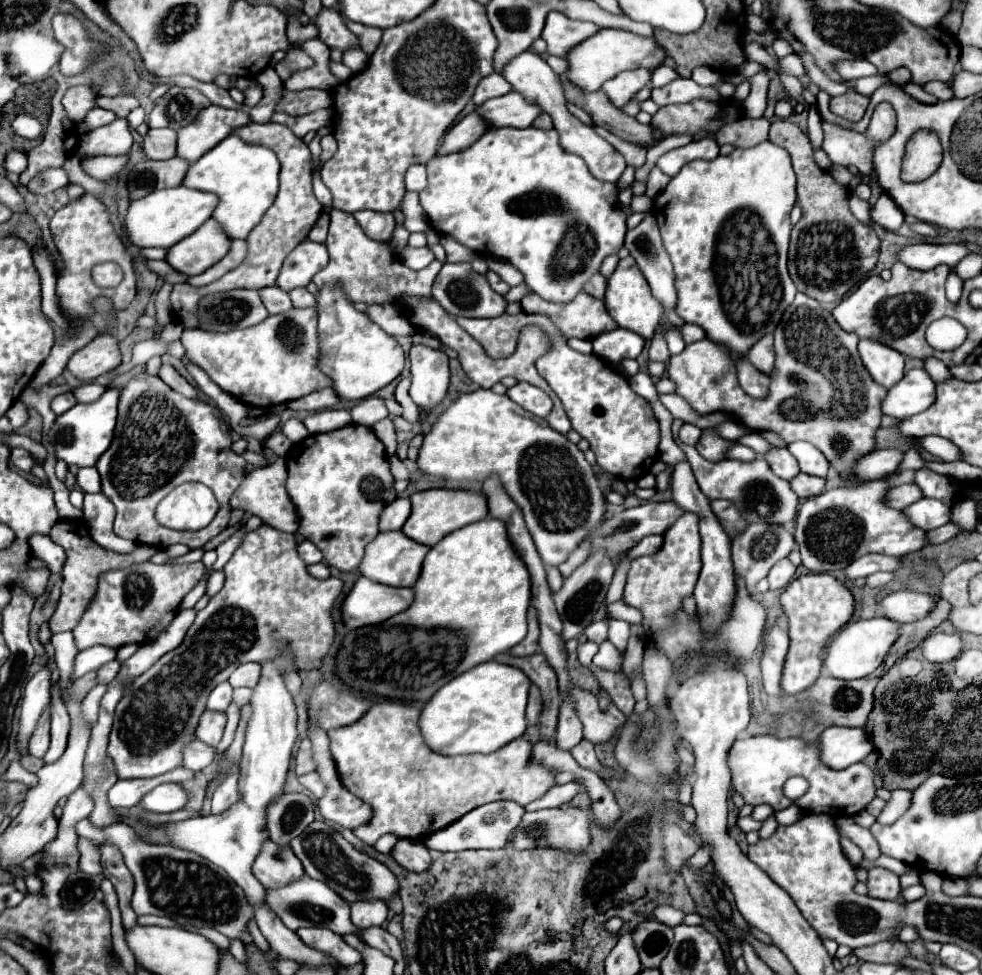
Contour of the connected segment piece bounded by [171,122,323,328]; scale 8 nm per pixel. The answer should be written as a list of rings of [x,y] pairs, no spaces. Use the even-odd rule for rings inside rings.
[[[249,122],[247,126],[235,128],[233,130],[235,136],[243,138],[243,142],[253,142],[253,144],[263,144],[267,148],[271,148],[279,162],[281,162],[281,174],[279,174],[279,194],[273,202],[273,206],[263,214],[261,222],[251,230],[251,234],[247,236],[247,258],[245,262],[241,262],[237,266],[237,270],[227,272],[223,278],[203,286],[203,288],[195,288],[195,286],[187,286],[187,284],[175,284],[173,292],[171,292],[171,304],[175,310],[175,318],[179,322],[185,324],[185,328],[195,328],[197,326],[197,318],[195,318],[195,308],[201,296],[205,294],[215,294],[215,292],[225,292],[225,290],[233,290],[233,288],[265,288],[265,286],[273,286],[275,278],[279,276],[279,270],[283,266],[283,258],[287,258],[287,254],[309,236],[309,230],[313,228],[313,224],[317,222],[317,218],[323,212],[321,202],[315,198],[313,194],[313,186],[311,186],[311,158],[309,158],[309,148],[307,144],[297,138],[289,128],[281,126],[281,124],[255,124]]]

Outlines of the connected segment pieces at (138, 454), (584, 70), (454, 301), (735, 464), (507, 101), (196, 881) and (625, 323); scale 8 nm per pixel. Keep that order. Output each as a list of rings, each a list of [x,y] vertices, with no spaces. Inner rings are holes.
[[[139,372],[133,376],[123,388],[119,396],[119,418],[115,426],[115,438],[111,446],[103,452],[103,458],[95,464],[101,474],[101,490],[105,496],[111,498],[111,502],[117,508],[115,516],[115,534],[133,542],[151,544],[155,548],[167,548],[171,544],[185,544],[189,548],[199,548],[213,536],[217,536],[221,530],[227,528],[231,518],[231,506],[227,502],[231,500],[231,494],[239,488],[245,474],[245,460],[229,450],[231,446],[231,432],[227,422],[223,420],[221,412],[213,408],[211,404],[195,398],[187,398],[175,390],[171,390],[159,376],[151,376],[147,372]],[[183,482],[203,482],[209,486],[221,502],[221,508],[217,512],[217,518],[203,530],[197,532],[177,532],[171,528],[163,528],[155,522],[155,506],[161,498],[165,498],[175,486]]]
[[[601,28],[597,34],[587,38],[587,42],[581,42],[571,54],[567,54],[567,70],[563,78],[567,78],[573,86],[579,86],[583,92],[595,92],[607,82],[609,78],[617,76],[623,70],[633,68],[653,68],[665,60],[665,50],[649,38],[625,32],[625,30],[613,30],[613,28]]]
[[[445,264],[433,282],[433,298],[451,314],[467,318],[495,318],[507,308],[507,300],[497,294],[483,274],[477,274],[471,264]]]
[[[683,446],[683,452],[687,456],[687,462],[693,468],[693,474],[697,478],[699,488],[707,498],[723,498],[729,502],[735,502],[737,510],[743,514],[747,522],[767,522],[767,524],[791,524],[797,516],[797,504],[799,498],[795,492],[791,492],[791,484],[779,476],[773,474],[765,458],[757,458],[753,462],[741,462],[741,460],[721,460],[721,462],[707,462],[695,448]]]
[[[513,90],[513,92],[505,94],[505,96],[487,100],[485,104],[477,106],[475,112],[491,128],[499,128],[499,126],[527,128],[541,114],[541,108],[535,106],[535,104],[525,102],[525,98],[519,92]]]
[[[115,824],[111,828],[111,842],[115,842],[115,846],[123,852],[125,864],[135,878],[135,914],[165,916],[189,930],[213,928],[227,938],[237,938],[245,944],[251,942],[247,922],[253,918],[253,908],[247,904],[243,890],[231,882],[219,866],[207,862],[207,858],[201,858],[195,852],[173,846],[143,844],[135,836],[135,830],[127,824]]]
[[[631,256],[619,260],[615,272],[609,276],[607,280],[607,290],[605,290],[605,298],[603,298],[605,306],[607,306],[607,312],[611,314],[611,318],[621,326],[621,328],[627,328],[627,330],[633,330],[637,334],[641,334],[643,338],[651,338],[659,320],[661,320],[661,314],[663,314],[663,308],[661,304],[653,298],[651,294],[651,288],[645,280],[645,276],[641,274],[641,270],[637,268],[635,260]]]

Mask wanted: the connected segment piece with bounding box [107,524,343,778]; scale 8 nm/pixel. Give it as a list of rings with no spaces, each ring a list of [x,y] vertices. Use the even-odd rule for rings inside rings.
[[[267,524],[249,532],[231,560],[223,568],[225,586],[209,600],[209,604],[197,612],[193,626],[187,630],[185,640],[165,656],[161,656],[147,672],[137,676],[129,690],[117,704],[113,730],[109,736],[107,754],[113,758],[119,778],[153,778],[167,774],[183,766],[183,746],[195,740],[195,726],[207,708],[209,692],[229,674],[247,662],[263,662],[277,654],[287,642],[293,648],[299,668],[319,668],[325,652],[329,650],[335,628],[331,620],[331,606],[339,596],[343,582],[339,578],[317,580],[307,570],[297,554],[295,534],[285,534]]]

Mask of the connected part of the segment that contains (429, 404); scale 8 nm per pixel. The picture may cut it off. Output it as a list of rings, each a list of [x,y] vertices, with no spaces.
[[[415,344],[409,350],[411,390],[409,396],[423,410],[435,408],[449,388],[449,358],[441,350]]]

